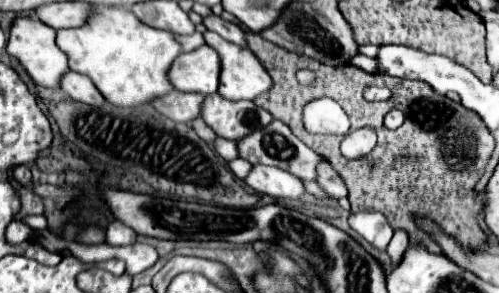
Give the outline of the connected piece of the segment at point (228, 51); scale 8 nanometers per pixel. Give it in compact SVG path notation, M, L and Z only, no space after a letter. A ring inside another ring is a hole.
M204 31L204 41L220 55L222 61L222 77L218 87L222 97L230 101L252 101L272 87L270 75L250 49L242 49L240 45L224 41L212 31Z

